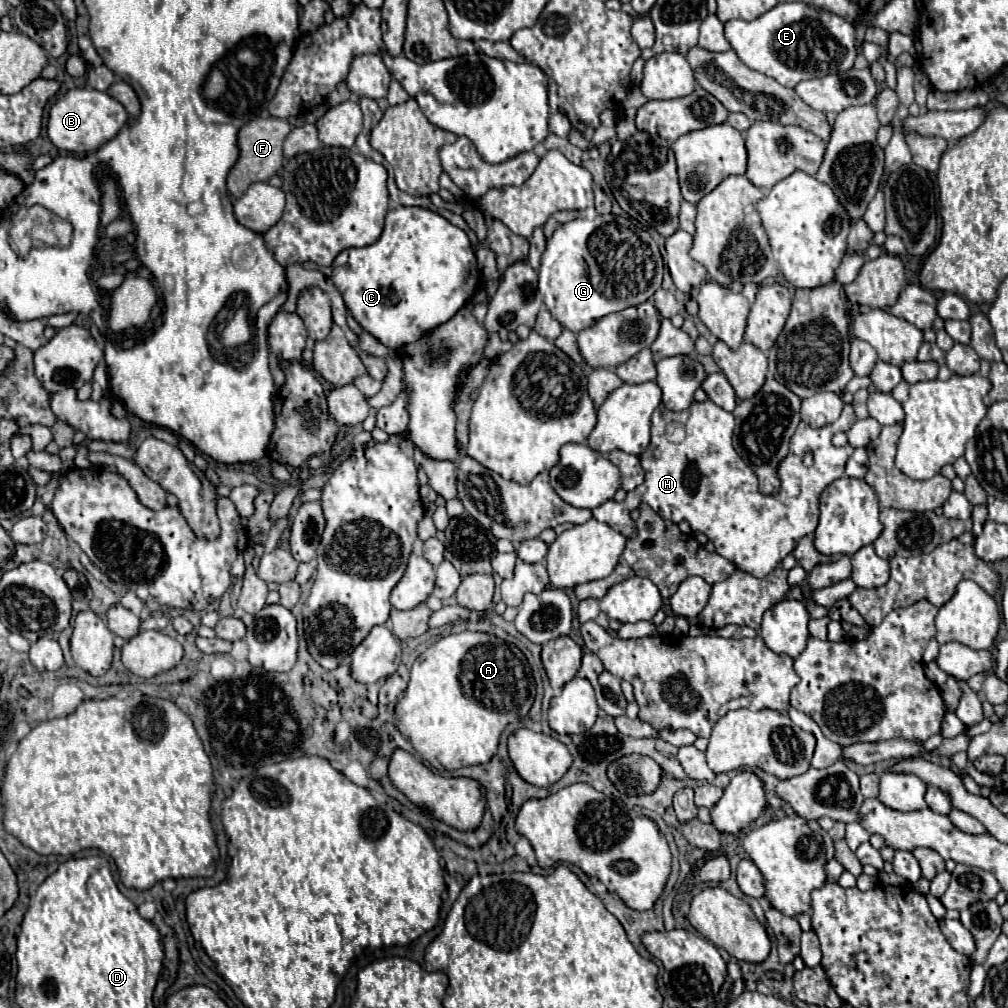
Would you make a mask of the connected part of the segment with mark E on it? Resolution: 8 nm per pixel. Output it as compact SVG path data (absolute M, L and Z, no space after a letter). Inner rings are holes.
M777 4L763 16L759 16L753 22L745 20L729 20L725 22L725 38L729 40L731 48L737 52L737 56L753 70L763 72L771 78L775 78L779 84L795 88L801 80L813 80L813 78L823 78L829 74L841 74L853 68L859 48L855 44L855 26L847 22L841 16L829 14L825 10L817 10L807 4Z

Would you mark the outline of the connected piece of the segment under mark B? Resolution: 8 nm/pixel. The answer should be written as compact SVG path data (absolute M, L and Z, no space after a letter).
M75 88L61 96L49 110L47 132L51 142L67 152L87 154L99 150L105 142L109 142L129 120L129 114L121 102L117 102L107 92L99 92L95 88Z

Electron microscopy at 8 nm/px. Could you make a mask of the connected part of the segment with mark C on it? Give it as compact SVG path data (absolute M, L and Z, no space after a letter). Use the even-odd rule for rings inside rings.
M399 206L385 216L385 230L381 238L365 248L347 248L333 262L331 280L341 292L351 316L363 330L383 342L395 354L401 354L403 346L421 340L437 326L449 322L479 288L479 268L473 246L467 234L445 220L441 214L427 208Z

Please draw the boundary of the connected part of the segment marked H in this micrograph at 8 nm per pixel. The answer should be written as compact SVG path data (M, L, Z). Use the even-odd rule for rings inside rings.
M711 400L693 402L683 412L673 412L659 404L651 418L651 442L639 456L645 470L645 482L629 492L623 502L607 500L593 510L593 516L629 536L629 512L639 504L649 504L665 520L673 520L675 524L687 520L695 532L703 532L715 544L717 554L737 562L739 570L753 574L755 578L765 578L793 552L803 536L815 532L819 520L819 494L829 482L843 476L845 462L849 454L853 454L853 446L835 448L831 438L835 432L849 430L855 420L853 406L849 404L843 408L843 416L829 426L815 430L801 422L791 438L789 454L781 460L779 492L763 496L759 492L757 474L741 460L731 444L735 428L731 412L725 412ZM671 422L683 424L685 430L669 428ZM669 432L673 432L673 442L669 440ZM807 452L813 454L811 466L803 464Z

